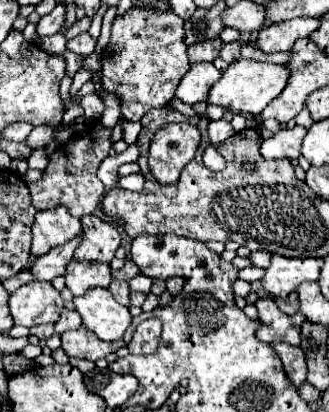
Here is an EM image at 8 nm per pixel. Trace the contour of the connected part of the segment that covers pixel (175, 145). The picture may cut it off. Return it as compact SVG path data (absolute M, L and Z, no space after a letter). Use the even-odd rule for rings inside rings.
M166 123L150 139L148 165L152 177L162 185L174 185L186 167L194 159L200 145L200 131L190 123Z

